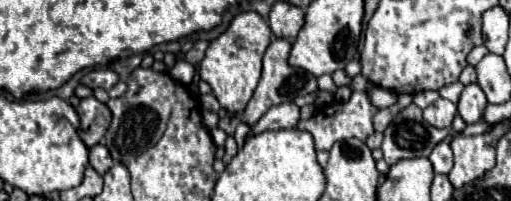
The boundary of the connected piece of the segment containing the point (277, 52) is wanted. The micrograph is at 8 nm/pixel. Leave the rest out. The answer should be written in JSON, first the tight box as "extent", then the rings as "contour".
{"extent":[241,38,317,126],"contour":[[[273,38],[265,56],[263,56],[263,74],[261,74],[261,80],[259,80],[259,86],[253,94],[253,98],[249,100],[249,104],[245,106],[243,114],[241,114],[241,120],[247,124],[247,126],[253,126],[257,124],[257,120],[275,104],[281,104],[281,102],[291,102],[295,96],[305,96],[309,92],[317,92],[317,78],[299,70],[299,68],[291,68],[287,64],[287,52],[291,50],[291,44],[283,38]]]}

